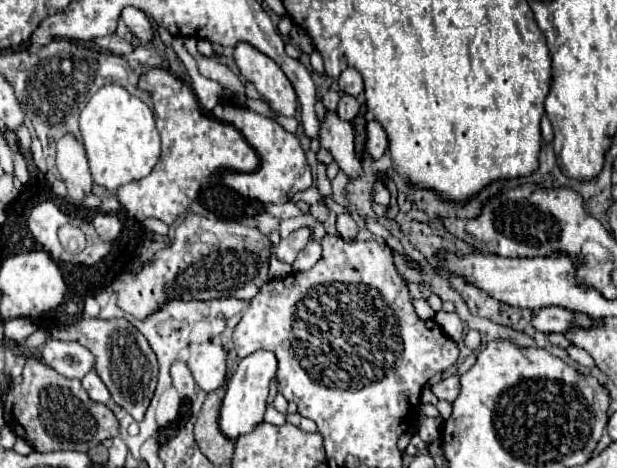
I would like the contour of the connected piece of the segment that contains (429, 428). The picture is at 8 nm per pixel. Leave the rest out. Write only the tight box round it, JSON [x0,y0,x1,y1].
[418,416,442,444]

